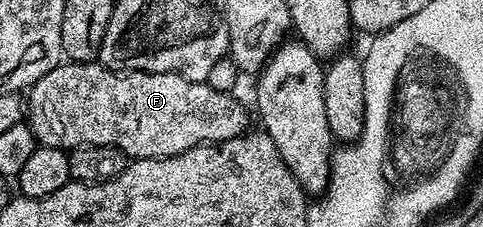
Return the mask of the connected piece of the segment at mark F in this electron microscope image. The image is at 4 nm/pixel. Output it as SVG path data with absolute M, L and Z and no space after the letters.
M59 63L35 85L29 86L24 113L39 145L67 151L82 145L111 145L127 158L171 157L197 145L236 139L247 132L246 109L234 93L216 91L205 81L189 81L178 73L136 73L115 71L101 63Z

